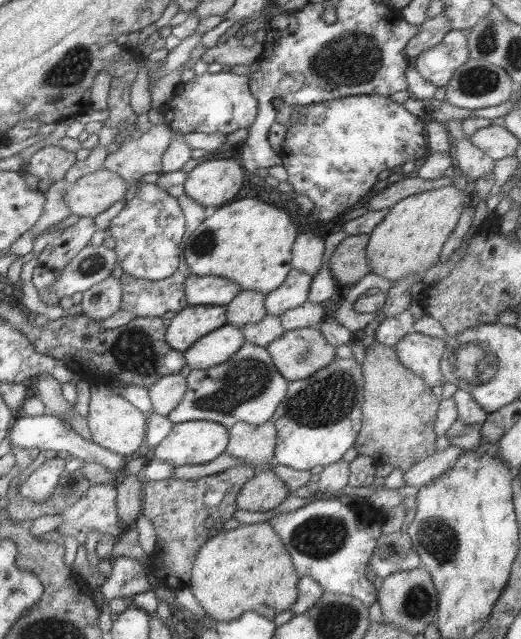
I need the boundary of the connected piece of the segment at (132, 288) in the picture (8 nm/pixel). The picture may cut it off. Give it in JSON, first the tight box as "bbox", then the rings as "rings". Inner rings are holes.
{"bbox":[119,254,189,317],"rings":[[[180,254],[180,259],[178,259],[176,271],[158,282],[145,281],[122,272],[119,277],[121,285],[119,309],[134,312],[136,316],[148,317],[160,317],[166,311],[174,311],[174,313],[180,311],[184,306],[188,305],[184,291],[184,282],[188,274],[189,269],[182,254]]]}

